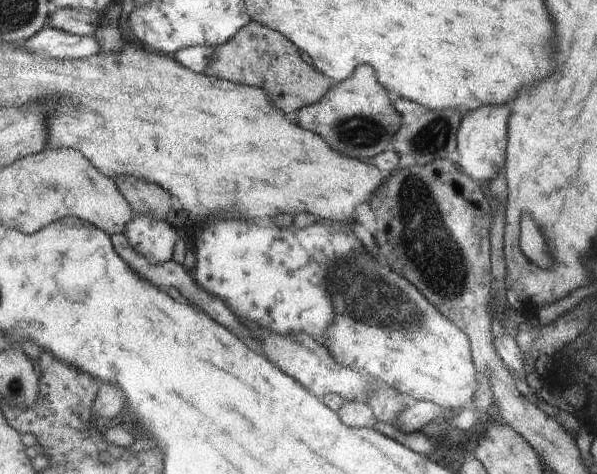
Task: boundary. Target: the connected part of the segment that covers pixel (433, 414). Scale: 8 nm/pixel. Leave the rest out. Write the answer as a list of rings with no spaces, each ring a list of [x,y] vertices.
[[[419,401],[414,406],[409,405],[394,421],[394,425],[405,434],[421,431],[423,425],[434,421],[446,421],[449,410],[442,408],[433,402]]]

